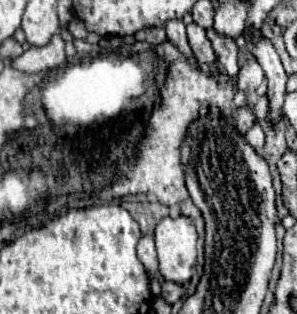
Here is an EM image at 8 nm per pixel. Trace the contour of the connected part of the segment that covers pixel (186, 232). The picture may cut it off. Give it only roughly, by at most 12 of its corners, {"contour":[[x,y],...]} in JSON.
{"contour":[[189,217],[155,227],[159,273],[187,283],[197,263]]}

